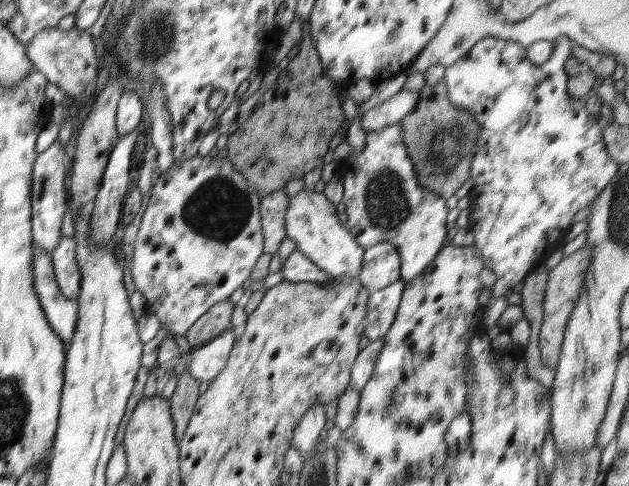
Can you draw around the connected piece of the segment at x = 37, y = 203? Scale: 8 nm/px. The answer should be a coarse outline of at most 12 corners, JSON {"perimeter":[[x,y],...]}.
{"perimeter":[[55,140],[32,169],[32,243],[56,250],[67,160]]}

